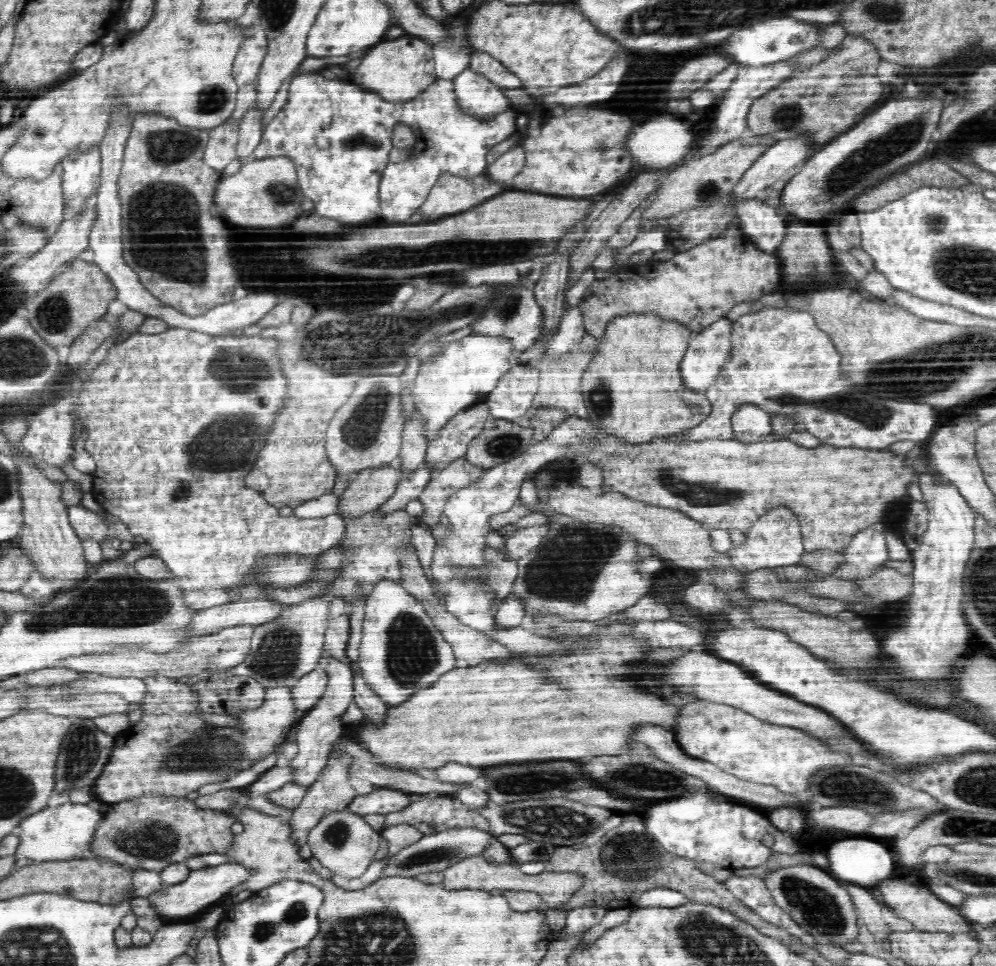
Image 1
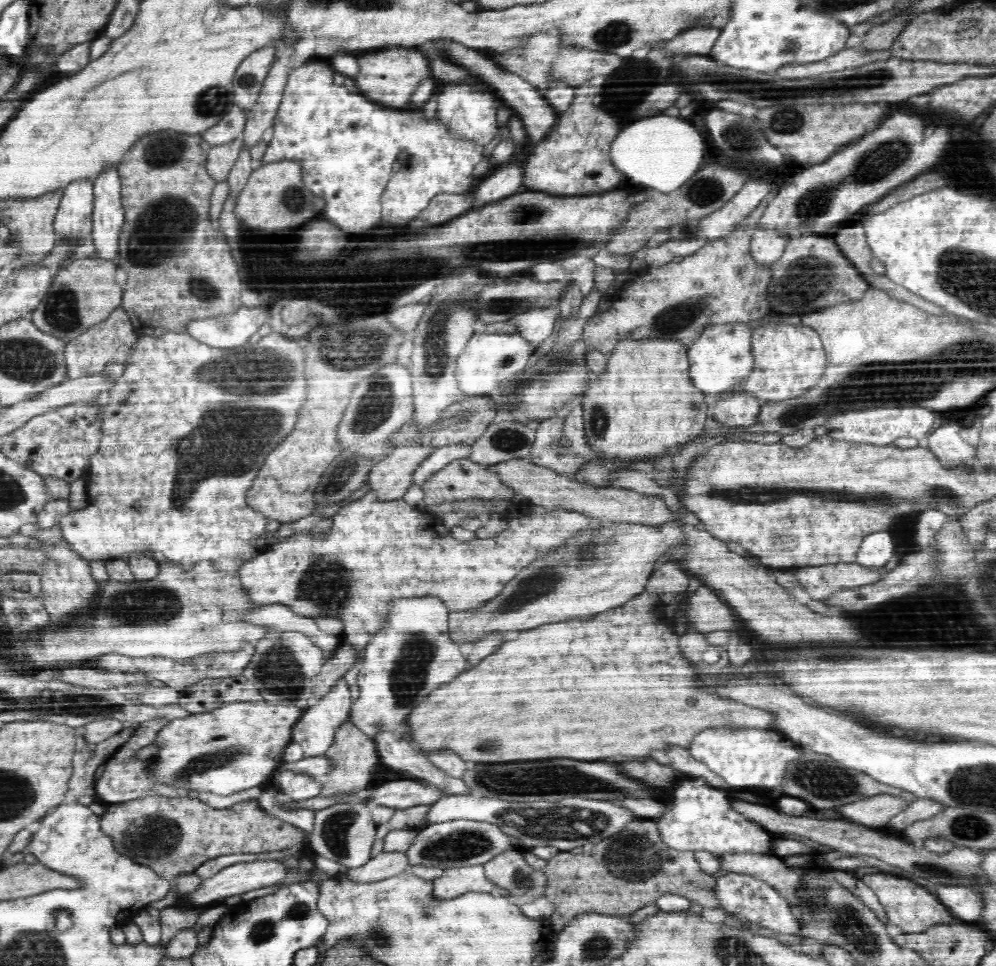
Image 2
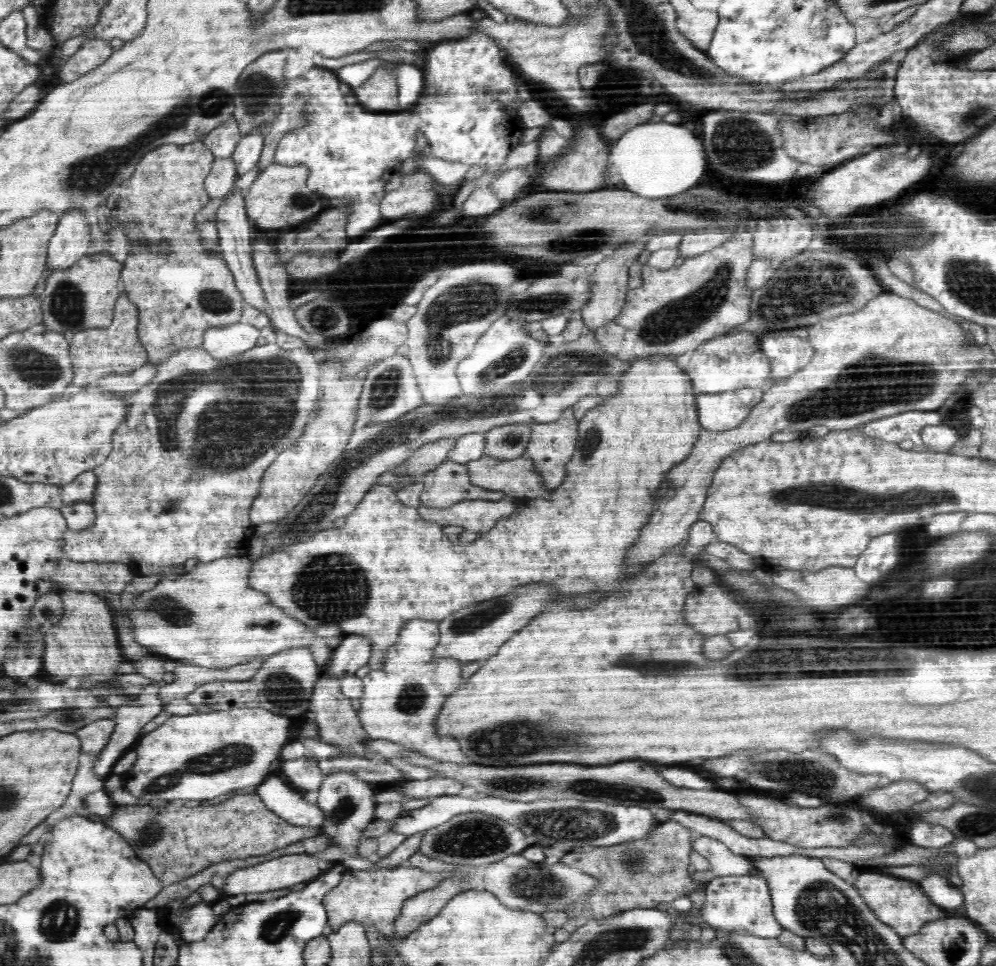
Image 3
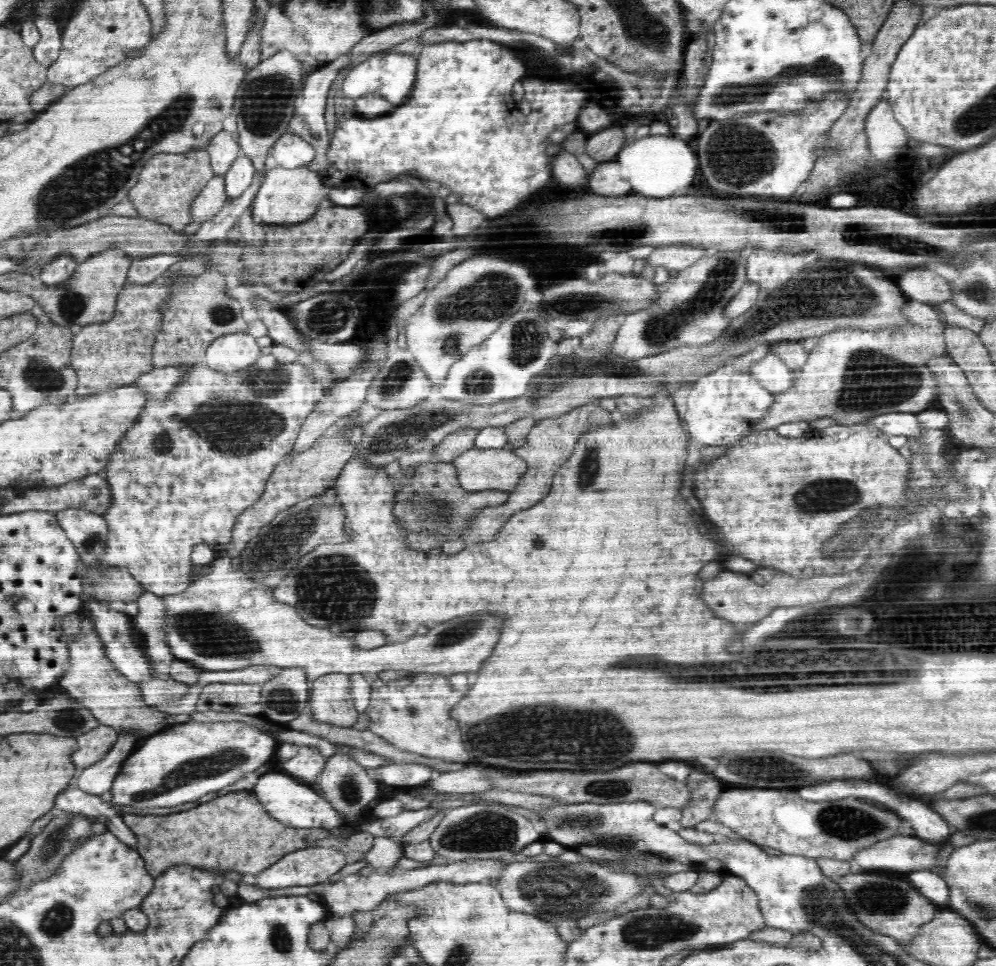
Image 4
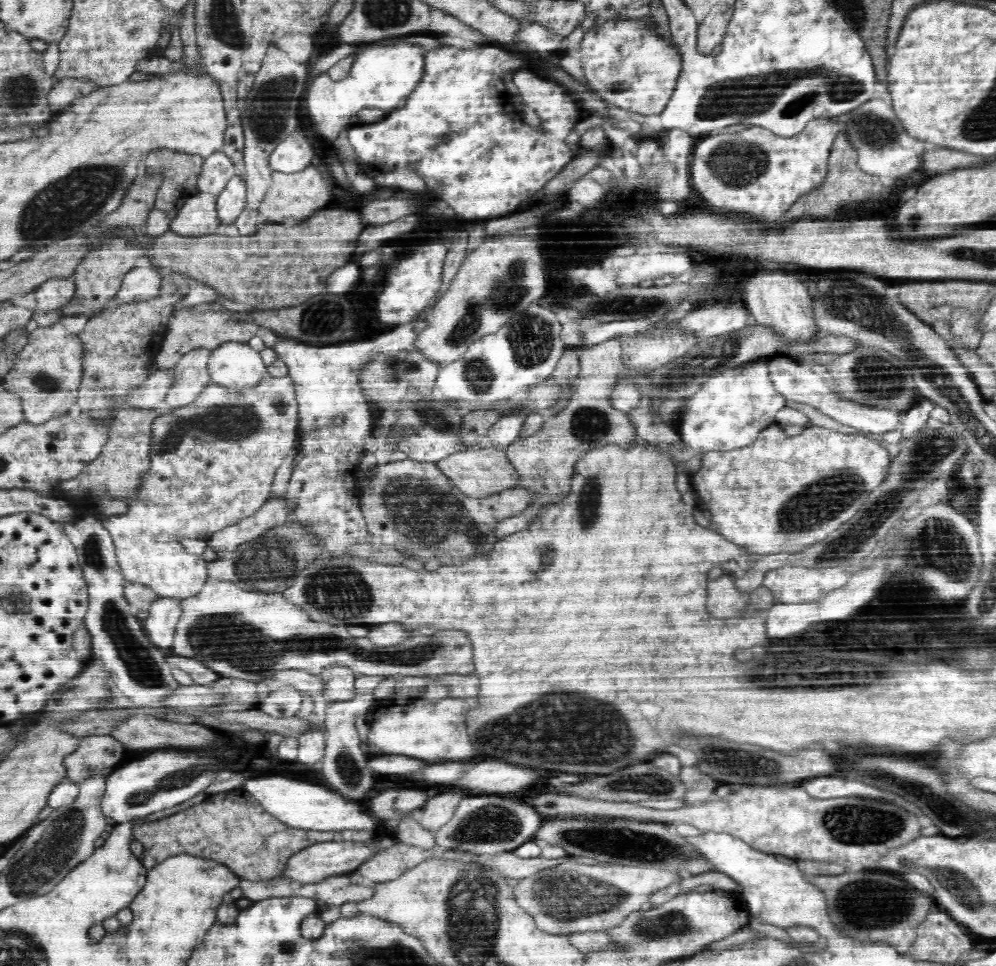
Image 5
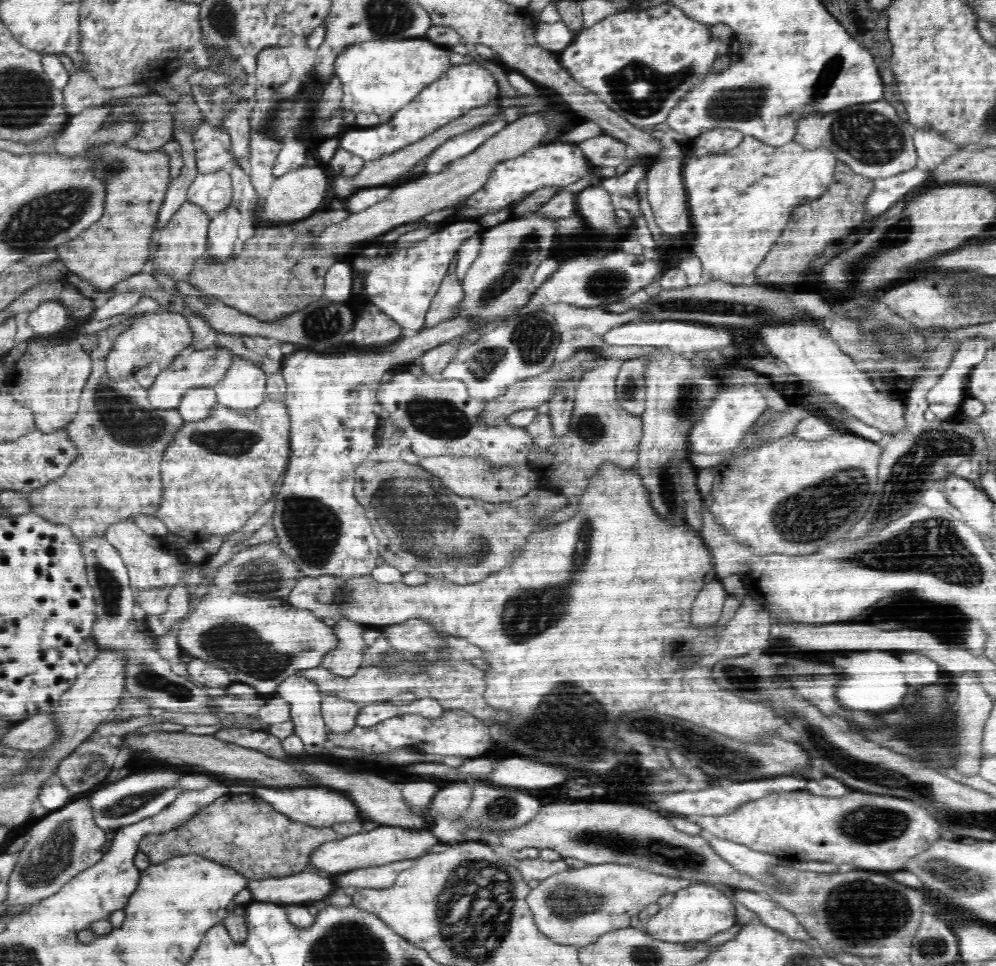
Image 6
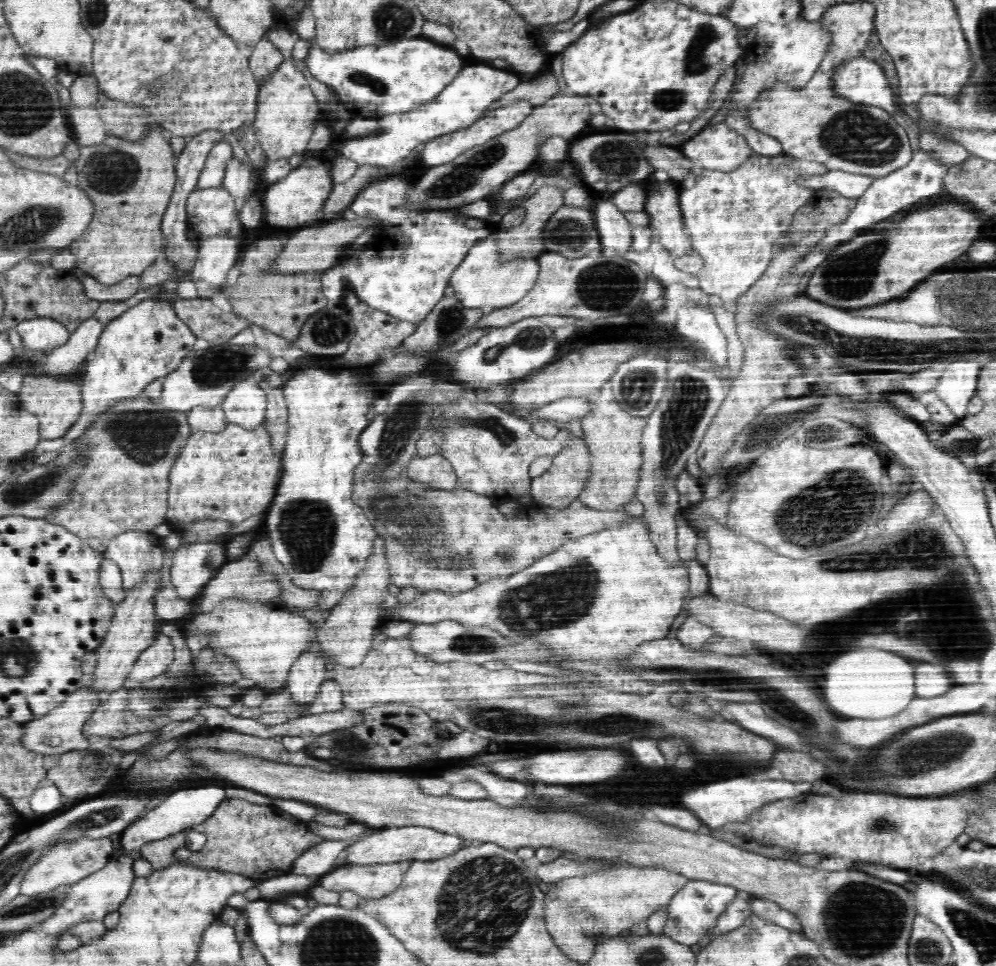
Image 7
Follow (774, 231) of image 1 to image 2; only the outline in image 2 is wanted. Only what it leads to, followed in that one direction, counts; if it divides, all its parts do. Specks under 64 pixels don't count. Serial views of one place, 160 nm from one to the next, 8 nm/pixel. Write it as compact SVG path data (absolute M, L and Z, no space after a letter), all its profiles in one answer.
M757 226L752 241L751 252L757 262L772 266L783 256L789 238L774 231L764 231Z

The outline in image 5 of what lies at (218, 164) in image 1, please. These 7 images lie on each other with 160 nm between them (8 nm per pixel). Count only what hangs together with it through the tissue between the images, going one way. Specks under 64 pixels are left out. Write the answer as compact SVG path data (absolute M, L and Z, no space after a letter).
M200 192L189 198L170 223L169 229L184 237L204 237L220 231L217 193Z

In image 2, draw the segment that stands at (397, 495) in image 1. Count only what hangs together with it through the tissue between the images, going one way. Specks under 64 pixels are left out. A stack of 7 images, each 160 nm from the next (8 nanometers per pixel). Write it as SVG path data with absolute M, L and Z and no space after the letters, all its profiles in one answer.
M456 443L435 448L434 452L426 460L422 460L422 464L416 468L412 476L412 485L422 485L429 476L442 470L452 460L468 459L471 450L470 443Z

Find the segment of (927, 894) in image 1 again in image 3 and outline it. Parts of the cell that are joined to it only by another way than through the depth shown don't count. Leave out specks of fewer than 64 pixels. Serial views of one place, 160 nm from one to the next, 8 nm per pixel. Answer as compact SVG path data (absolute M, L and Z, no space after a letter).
M866 872L854 880L854 888L858 888L858 892L862 892L861 897L876 913L878 920L890 925L894 932L904 938L916 934L926 923L947 917L945 909L934 904L917 883L896 878L896 876L898 874L886 876L886 874Z

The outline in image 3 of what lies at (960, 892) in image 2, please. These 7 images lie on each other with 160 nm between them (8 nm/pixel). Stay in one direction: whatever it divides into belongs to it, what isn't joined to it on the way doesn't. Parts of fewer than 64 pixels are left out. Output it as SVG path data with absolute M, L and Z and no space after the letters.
M932 873L917 884L934 904L945 910L961 910L963 905L962 888L954 886L946 877Z

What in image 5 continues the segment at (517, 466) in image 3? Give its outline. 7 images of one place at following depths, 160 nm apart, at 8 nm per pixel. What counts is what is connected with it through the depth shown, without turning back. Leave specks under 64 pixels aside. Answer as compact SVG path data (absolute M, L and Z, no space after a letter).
M485 444L479 448L470 447L464 452L456 452L435 463L453 481L456 488L470 497L492 496L496 492L516 488L519 486L519 482L522 481L505 451Z

